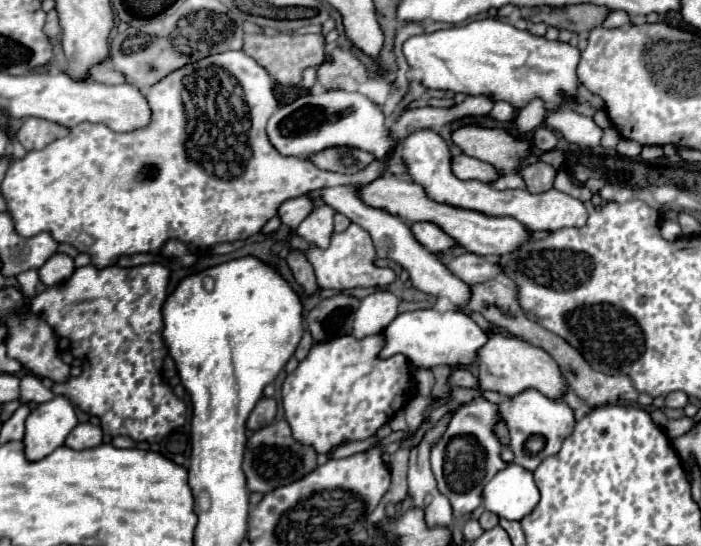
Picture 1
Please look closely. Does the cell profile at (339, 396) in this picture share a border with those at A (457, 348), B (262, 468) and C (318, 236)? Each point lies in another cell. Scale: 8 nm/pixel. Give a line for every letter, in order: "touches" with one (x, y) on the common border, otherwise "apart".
A: touches (394, 354)
B: touches (299, 441)
C: apart

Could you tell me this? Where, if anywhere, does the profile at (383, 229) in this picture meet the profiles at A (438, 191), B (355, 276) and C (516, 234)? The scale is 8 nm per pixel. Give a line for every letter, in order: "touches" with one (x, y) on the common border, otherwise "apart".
A: apart
B: touches (370, 237)
C: touches (380, 209)

